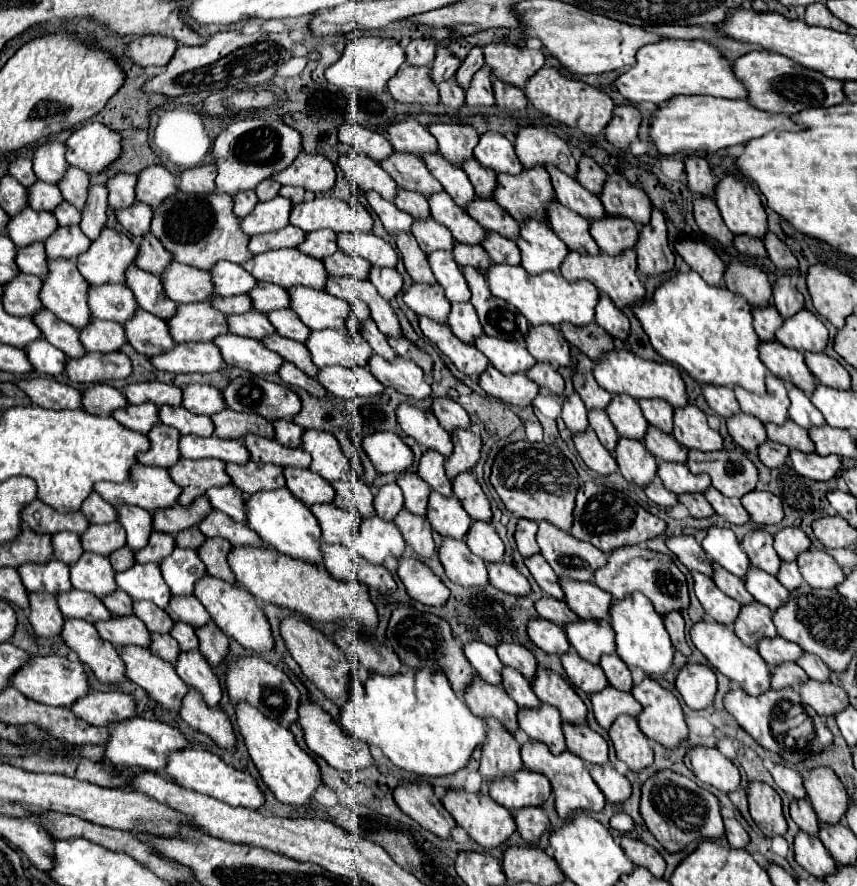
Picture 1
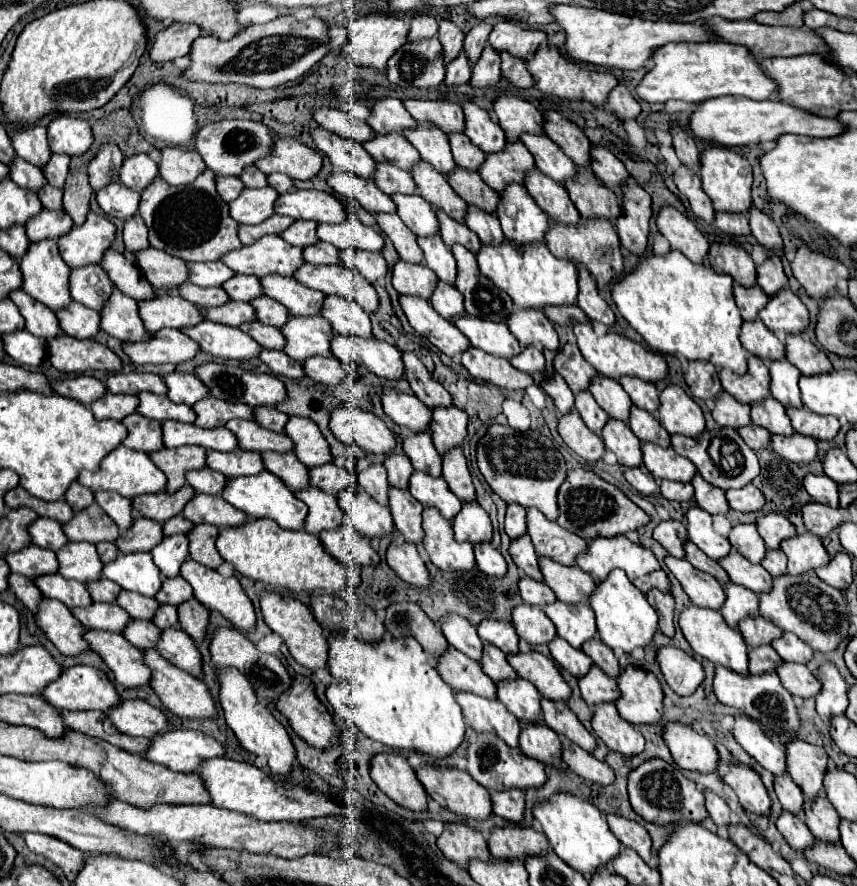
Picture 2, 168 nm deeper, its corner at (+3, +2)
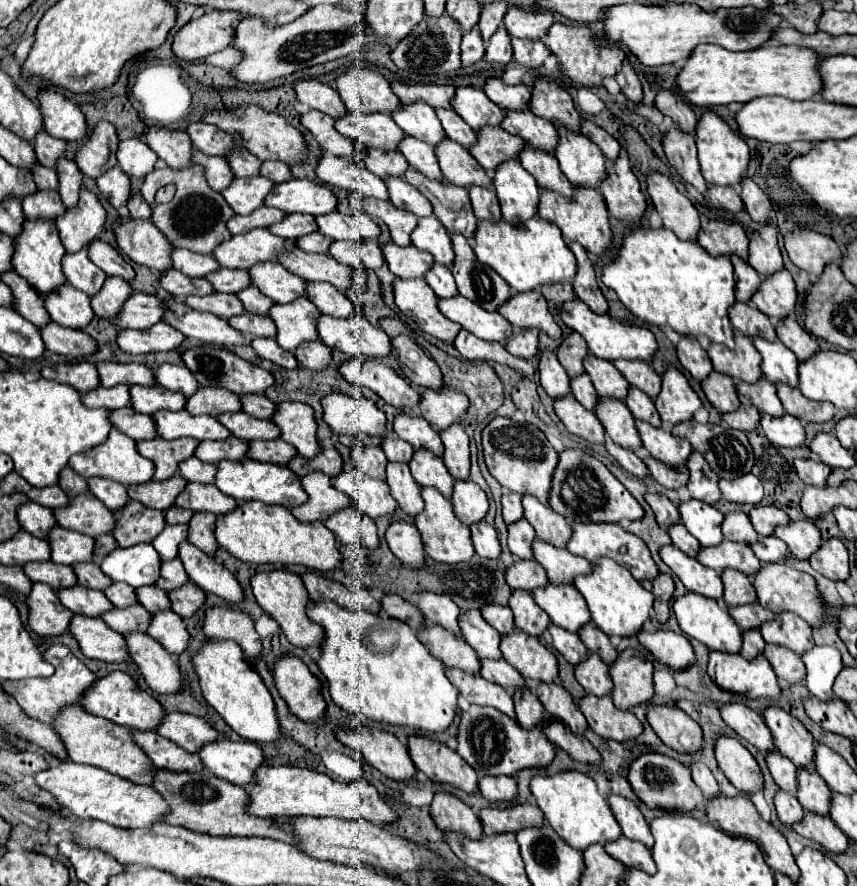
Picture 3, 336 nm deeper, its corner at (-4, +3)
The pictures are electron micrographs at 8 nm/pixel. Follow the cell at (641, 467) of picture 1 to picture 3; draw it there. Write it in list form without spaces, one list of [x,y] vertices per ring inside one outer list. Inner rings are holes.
[[[599,397],[599,409],[595,409],[595,415],[617,445],[631,451],[637,451],[641,447],[635,419],[623,401],[607,401],[607,397]]]

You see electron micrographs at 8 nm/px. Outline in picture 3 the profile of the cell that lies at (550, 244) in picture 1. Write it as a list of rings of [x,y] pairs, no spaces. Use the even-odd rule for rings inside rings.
[[[509,159],[497,165],[493,187],[501,201],[503,219],[509,223],[521,225],[537,213],[539,187],[523,165],[519,165],[519,159]]]

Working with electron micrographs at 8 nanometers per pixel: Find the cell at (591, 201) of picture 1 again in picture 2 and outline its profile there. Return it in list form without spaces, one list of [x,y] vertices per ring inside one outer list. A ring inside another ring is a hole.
[[[522,134],[520,140],[536,158],[536,168],[540,172],[550,176],[560,186],[566,186],[568,180],[576,180],[576,166],[548,136]]]

